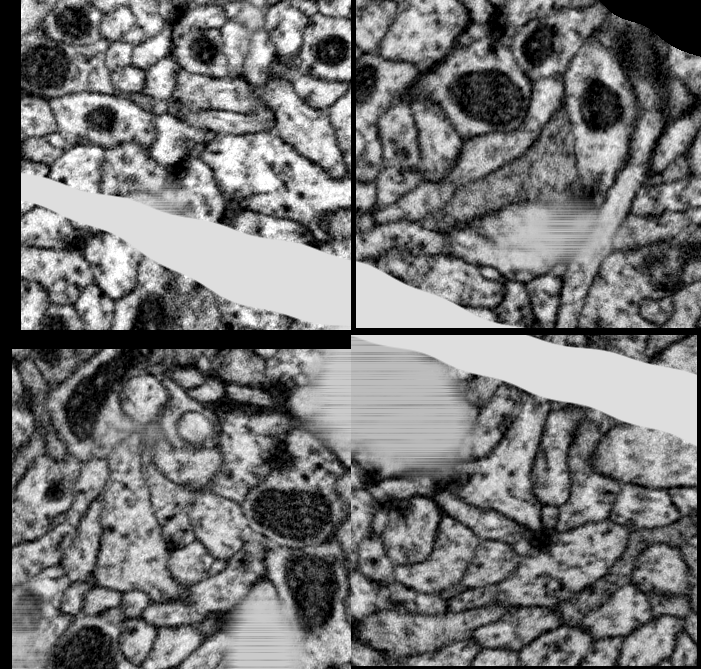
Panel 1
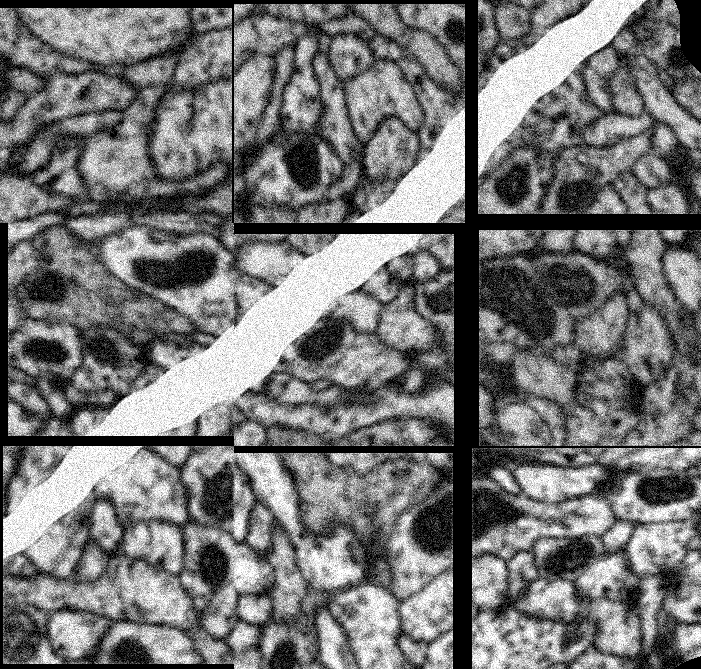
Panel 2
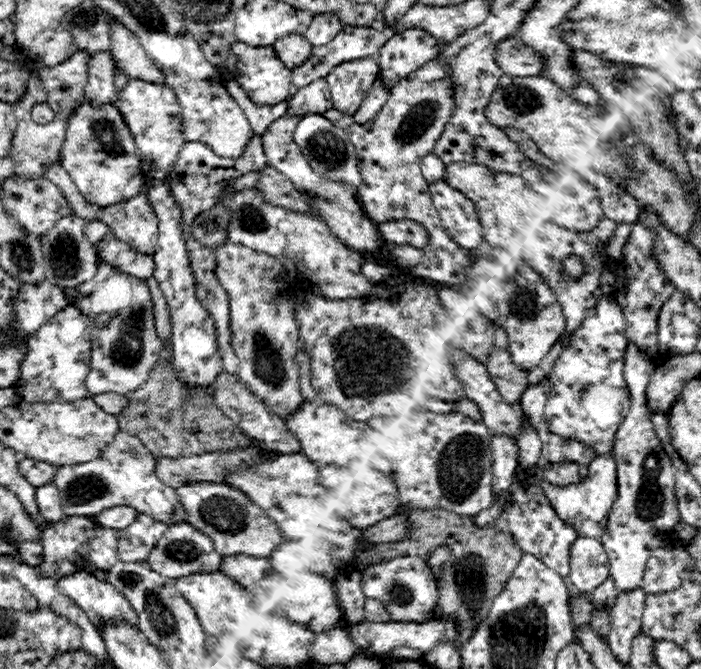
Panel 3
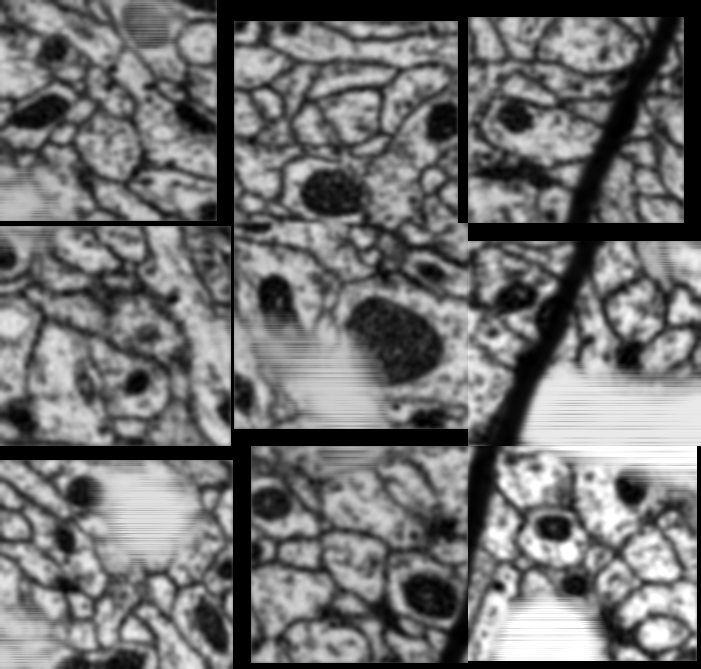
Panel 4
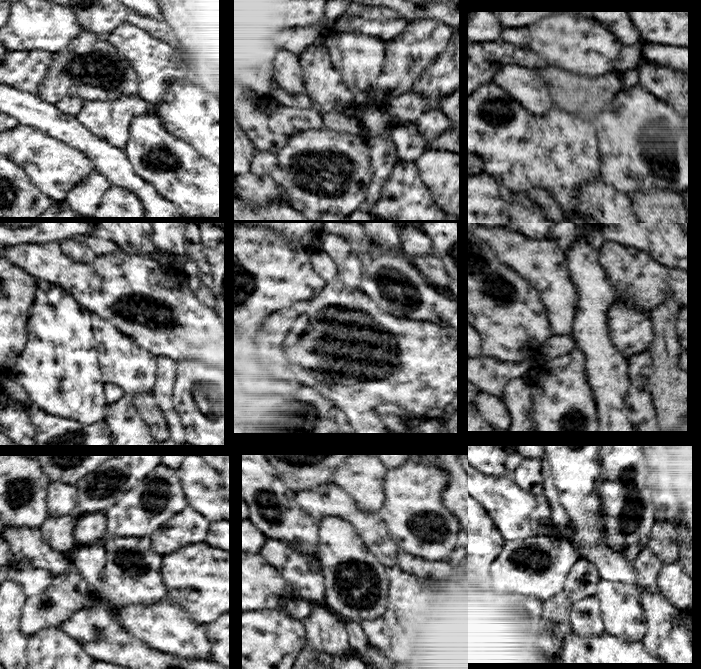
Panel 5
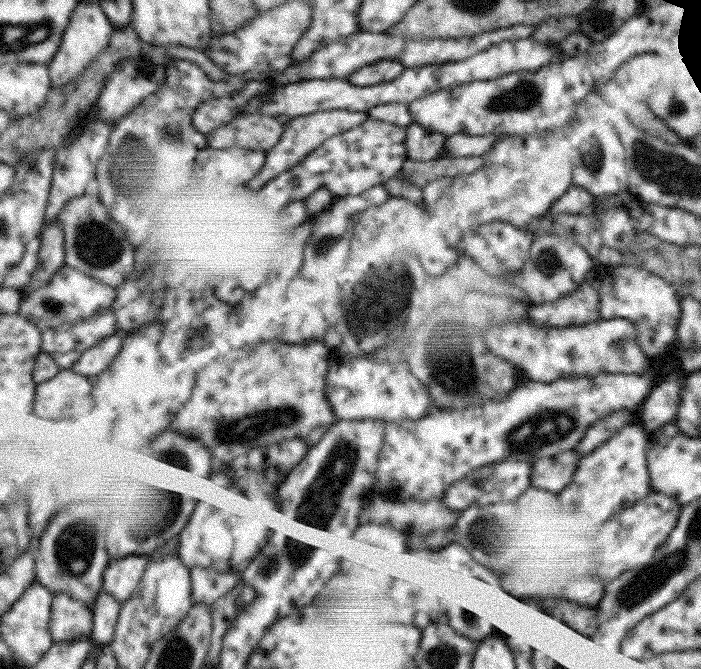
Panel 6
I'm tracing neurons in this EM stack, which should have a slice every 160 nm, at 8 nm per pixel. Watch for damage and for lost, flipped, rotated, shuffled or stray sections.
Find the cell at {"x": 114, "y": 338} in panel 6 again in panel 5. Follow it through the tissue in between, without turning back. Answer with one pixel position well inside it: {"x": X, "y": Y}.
{"x": 288, "y": 74}

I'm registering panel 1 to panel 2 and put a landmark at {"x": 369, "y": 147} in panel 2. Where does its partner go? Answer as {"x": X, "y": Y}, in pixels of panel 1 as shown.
{"x": 421, "y": 510}

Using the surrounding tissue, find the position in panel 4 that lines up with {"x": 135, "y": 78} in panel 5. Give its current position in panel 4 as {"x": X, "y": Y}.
{"x": 112, "y": 114}

